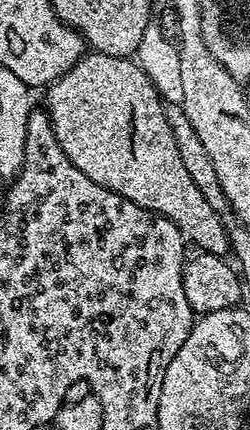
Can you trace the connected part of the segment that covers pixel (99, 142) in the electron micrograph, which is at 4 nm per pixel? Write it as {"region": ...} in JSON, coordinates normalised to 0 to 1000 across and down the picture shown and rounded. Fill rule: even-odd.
{"region":[[[344,123],[252,177],[200,191],[176,219],[172,247],[212,291],[220,326],[236,326],[236,344],[252,344],[268,372],[284,372],[284,381],[300,381],[332,409],[524,465],[524,474],[556,474],[608,498],[644,498],[684,512],[740,551],[744,565],[772,570],[776,563],[792,584],[888,595],[920,588],[924,565],[900,514],[872,488],[812,465],[812,447],[780,437],[780,419],[764,419],[748,391],[732,391],[716,335],[700,335],[684,288],[668,288],[668,270],[652,270],[660,237],[532,135]]]}

